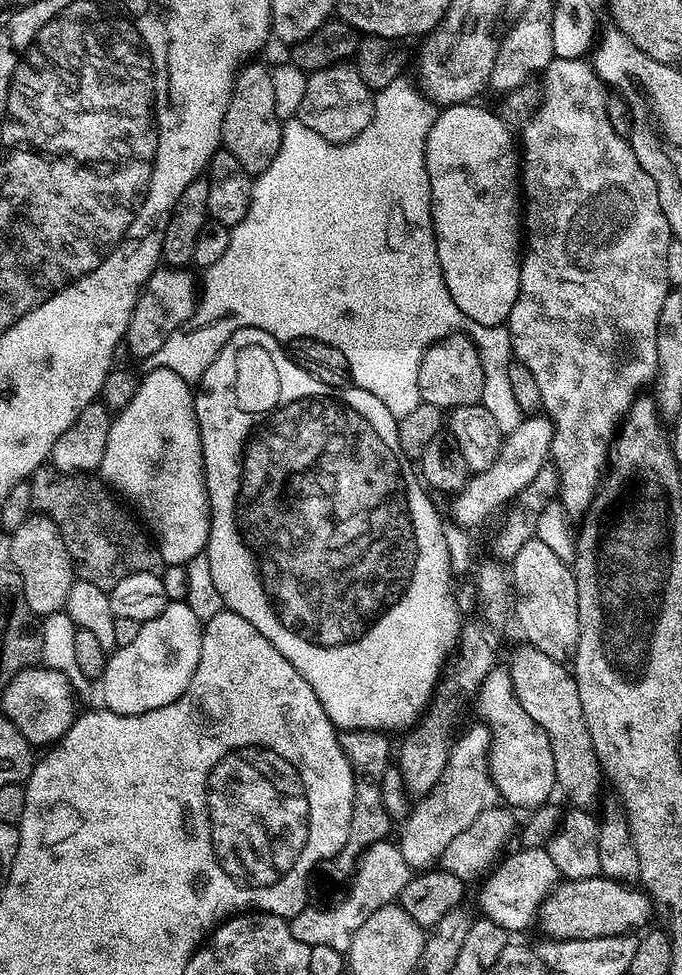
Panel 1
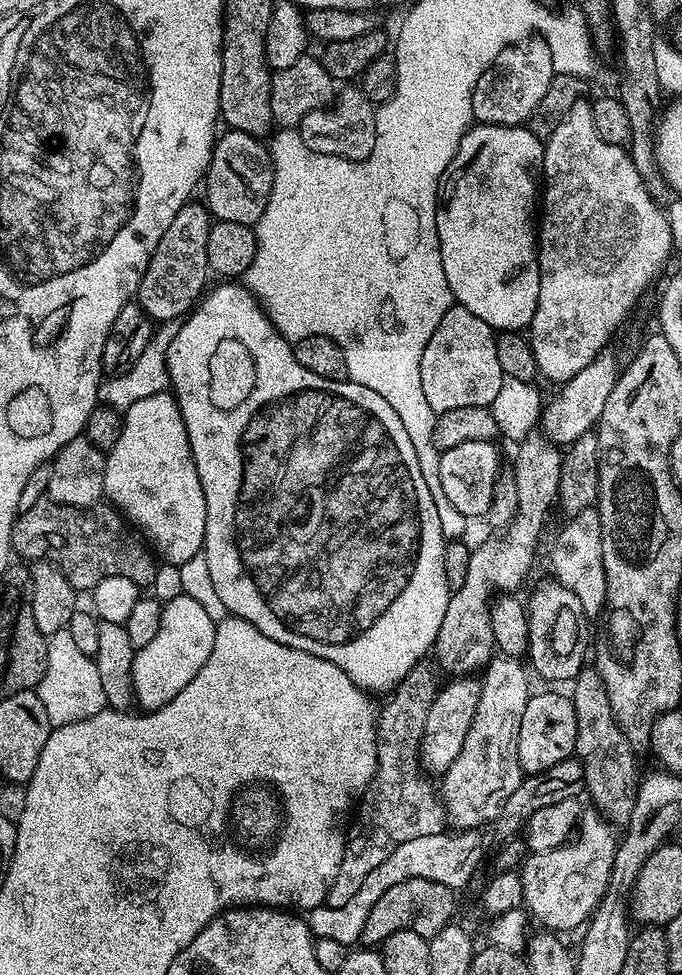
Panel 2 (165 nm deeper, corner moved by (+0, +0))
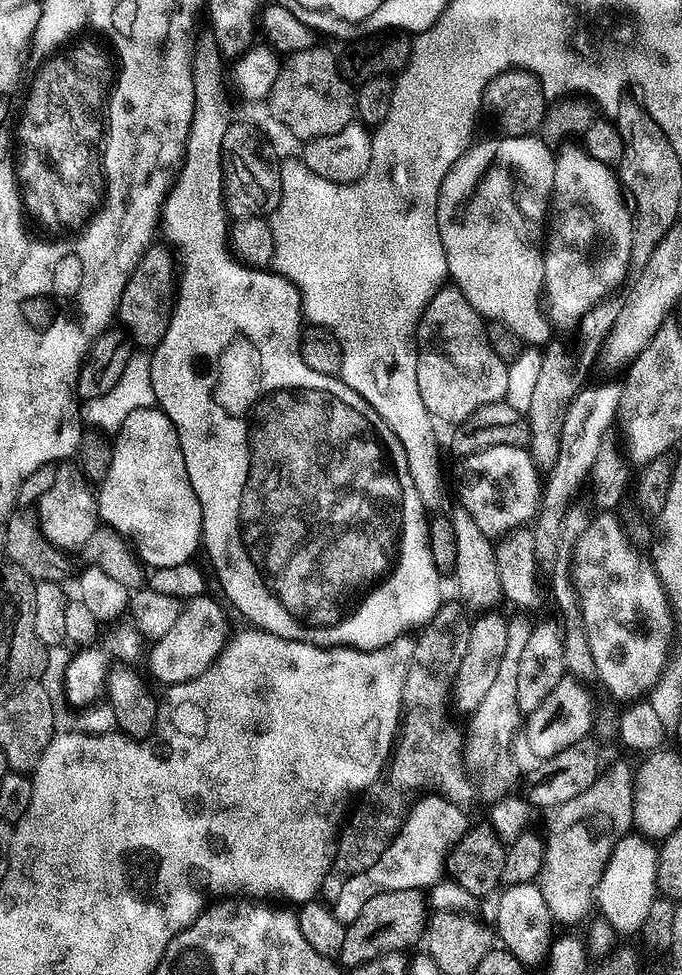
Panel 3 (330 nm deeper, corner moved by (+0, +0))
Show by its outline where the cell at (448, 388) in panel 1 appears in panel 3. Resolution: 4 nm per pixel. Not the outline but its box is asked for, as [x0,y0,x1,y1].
[414,286,510,426]

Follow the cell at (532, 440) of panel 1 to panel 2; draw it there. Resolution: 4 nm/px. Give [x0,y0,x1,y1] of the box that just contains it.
[542,350,620,446]

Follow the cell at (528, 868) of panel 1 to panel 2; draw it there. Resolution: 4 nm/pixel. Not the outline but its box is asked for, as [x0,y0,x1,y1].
[518,809,617,934]

